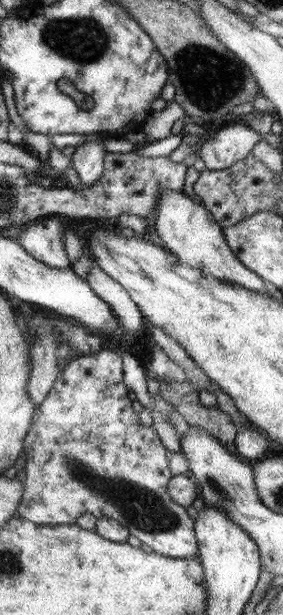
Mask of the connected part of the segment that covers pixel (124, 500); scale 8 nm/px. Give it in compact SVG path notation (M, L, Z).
M109 347L107 350L100 350L92 355L81 355L67 362L65 368L60 372L55 384L51 387L49 394L45 400L36 405L33 411L33 419L28 435L24 438L24 451L27 454L26 460L26 482L24 483L24 496L20 500L18 507L19 516L25 520L34 521L35 524L44 525L61 525L61 524L76 524L76 520L82 514L88 512L99 518L111 518L114 523L119 526L127 527L130 534L139 538L143 547L159 553L161 556L171 558L186 558L192 559L197 557L197 540L195 540L195 532L193 532L193 520L187 516L185 507L179 504L168 492L167 482L171 480L171 472L167 466L167 448L159 442L157 431L153 430L153 426L143 426L131 406L129 400L129 390L123 384L123 370L121 370L121 356L117 354L114 347Z

